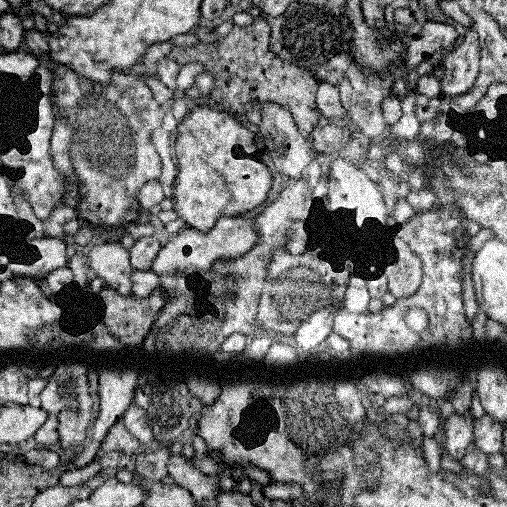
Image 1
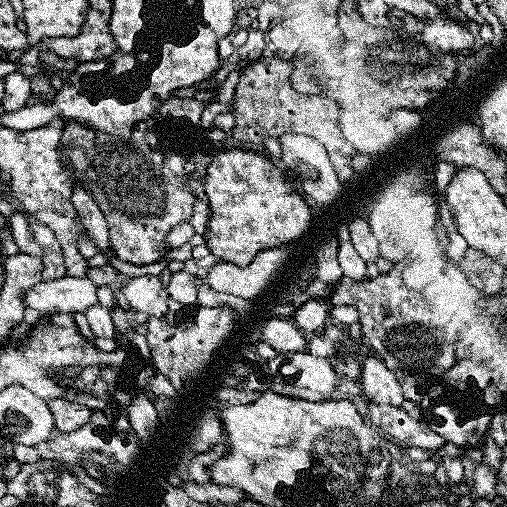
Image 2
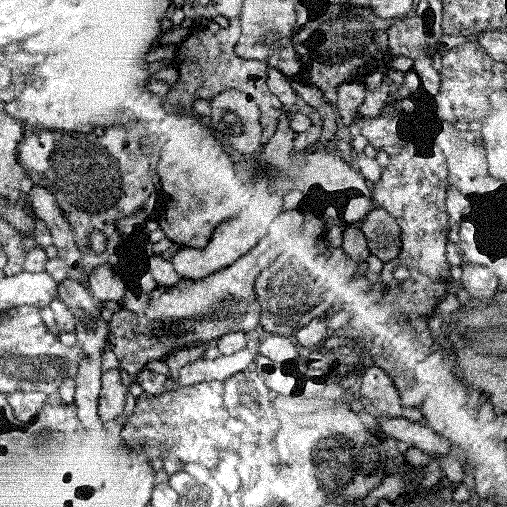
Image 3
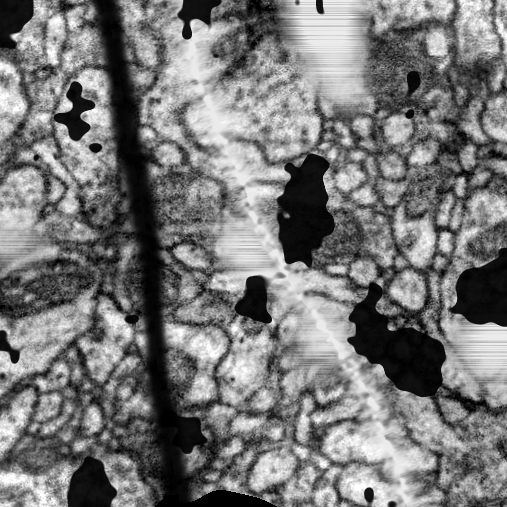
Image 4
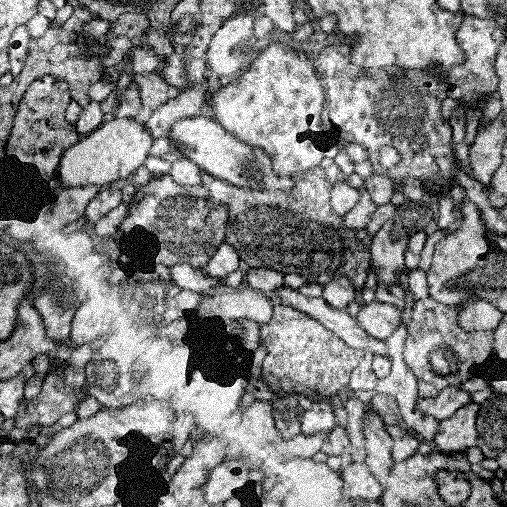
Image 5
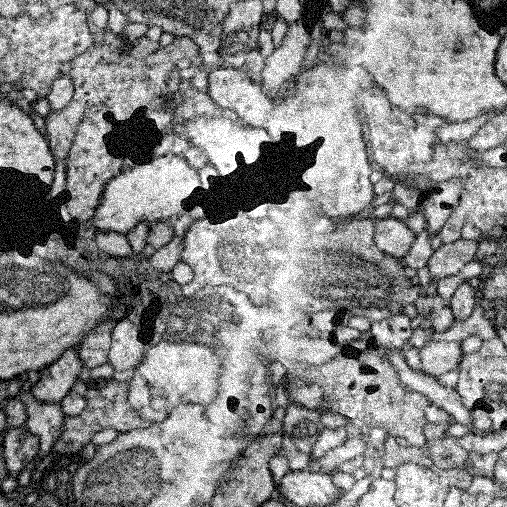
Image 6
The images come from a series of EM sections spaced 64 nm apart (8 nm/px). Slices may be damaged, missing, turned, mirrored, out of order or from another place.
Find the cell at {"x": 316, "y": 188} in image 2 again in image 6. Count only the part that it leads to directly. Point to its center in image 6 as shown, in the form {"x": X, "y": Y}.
{"x": 279, "y": 66}

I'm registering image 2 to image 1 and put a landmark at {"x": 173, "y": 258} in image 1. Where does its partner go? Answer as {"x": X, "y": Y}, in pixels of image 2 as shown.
{"x": 211, "y": 287}

